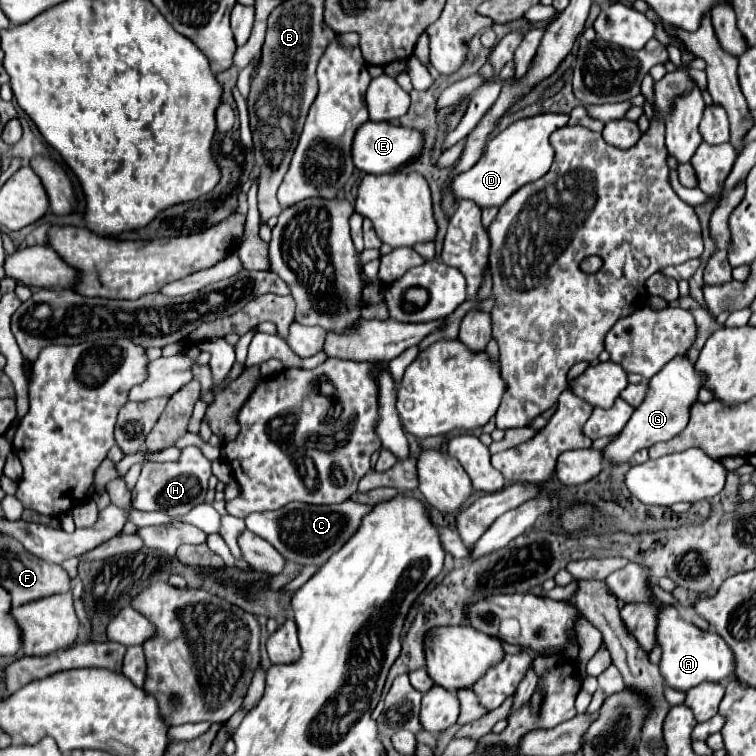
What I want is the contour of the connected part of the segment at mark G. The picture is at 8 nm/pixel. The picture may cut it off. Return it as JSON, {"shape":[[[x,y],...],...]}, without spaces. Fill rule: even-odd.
{"shape":[[[676,357],[676,361],[670,361],[660,375],[656,375],[652,381],[648,381],[648,397],[644,403],[632,413],[626,427],[602,449],[602,457],[610,465],[622,465],[634,457],[640,449],[650,449],[654,443],[668,441],[676,437],[686,425],[688,425],[688,409],[696,401],[698,389],[700,389],[700,377],[694,373],[694,365],[686,357]]]}

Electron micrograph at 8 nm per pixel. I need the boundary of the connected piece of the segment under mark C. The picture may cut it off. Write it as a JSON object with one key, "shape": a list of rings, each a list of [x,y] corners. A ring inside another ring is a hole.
{"shape":[[[346,499],[336,505],[308,505],[308,503],[294,501],[284,505],[278,511],[252,513],[244,521],[248,531],[272,543],[278,549],[278,553],[284,555],[288,561],[300,567],[310,563],[316,567],[322,567],[360,529],[362,517],[370,511],[372,511],[372,505],[360,505],[352,499]]]}

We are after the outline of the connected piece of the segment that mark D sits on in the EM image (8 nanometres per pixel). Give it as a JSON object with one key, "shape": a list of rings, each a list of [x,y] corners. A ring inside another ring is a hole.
{"shape":[[[542,113],[536,117],[514,121],[510,127],[500,131],[484,149],[478,163],[458,173],[452,179],[452,195],[456,199],[472,199],[476,205],[484,207],[502,207],[516,189],[526,183],[540,179],[552,165],[552,145],[550,135],[568,123],[564,113]]]}

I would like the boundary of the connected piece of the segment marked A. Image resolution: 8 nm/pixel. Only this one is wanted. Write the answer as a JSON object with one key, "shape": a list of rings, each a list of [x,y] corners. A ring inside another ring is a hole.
{"shape":[[[672,605],[662,607],[660,625],[656,629],[658,643],[662,647],[660,673],[664,681],[678,691],[688,691],[700,683],[720,683],[736,673],[736,659],[732,649],[714,631],[702,631],[694,623],[682,619],[680,611]]]}

